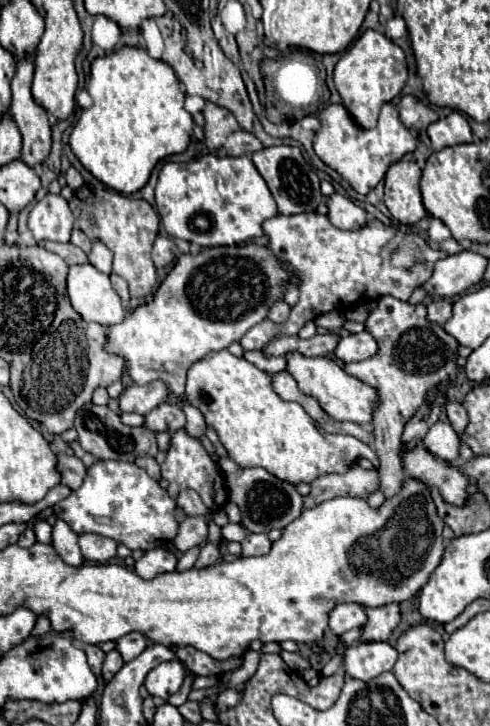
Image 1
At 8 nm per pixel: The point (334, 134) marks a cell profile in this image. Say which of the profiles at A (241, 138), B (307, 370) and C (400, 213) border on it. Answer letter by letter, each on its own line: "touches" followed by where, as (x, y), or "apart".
A: apart
B: apart
C: touches (389, 167)

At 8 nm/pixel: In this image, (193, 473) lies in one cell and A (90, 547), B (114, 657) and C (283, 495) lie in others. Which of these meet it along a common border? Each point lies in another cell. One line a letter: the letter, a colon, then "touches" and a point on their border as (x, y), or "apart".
A: apart
B: apart
C: touches (224, 480)

